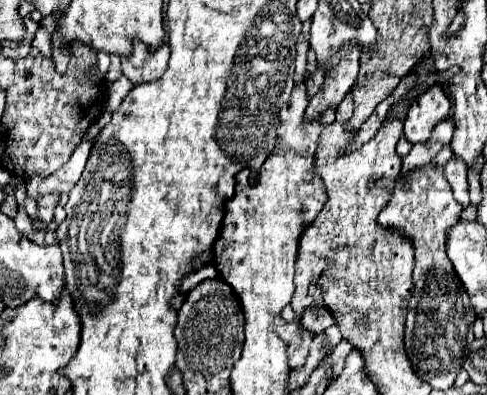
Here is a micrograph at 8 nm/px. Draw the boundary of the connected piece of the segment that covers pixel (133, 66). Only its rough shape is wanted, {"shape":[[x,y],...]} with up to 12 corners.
{"shape":[[134,43],[122,71],[134,85],[156,81],[168,67],[168,43],[156,51]]}

